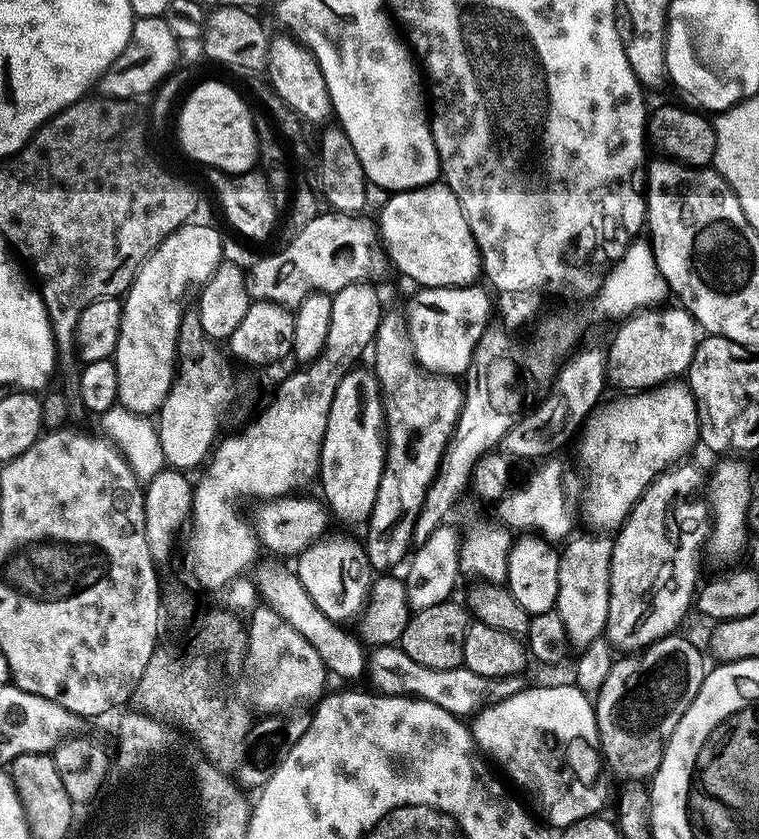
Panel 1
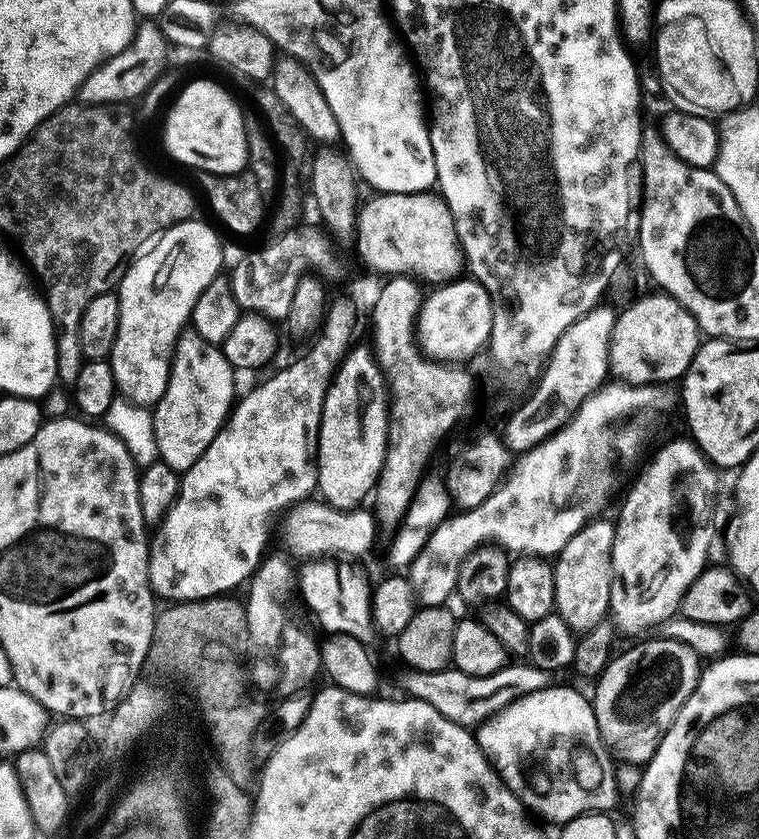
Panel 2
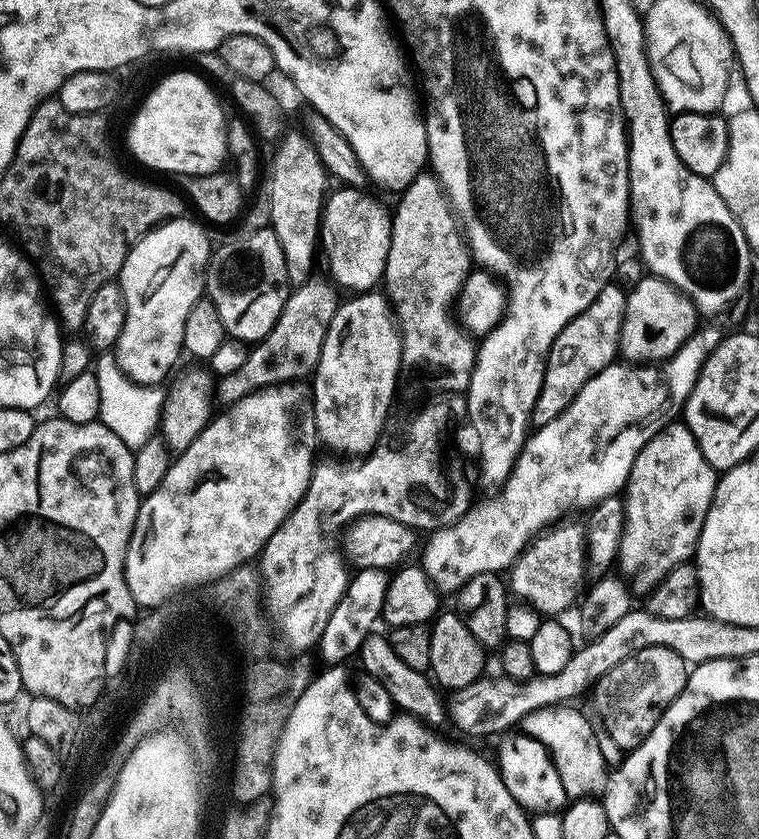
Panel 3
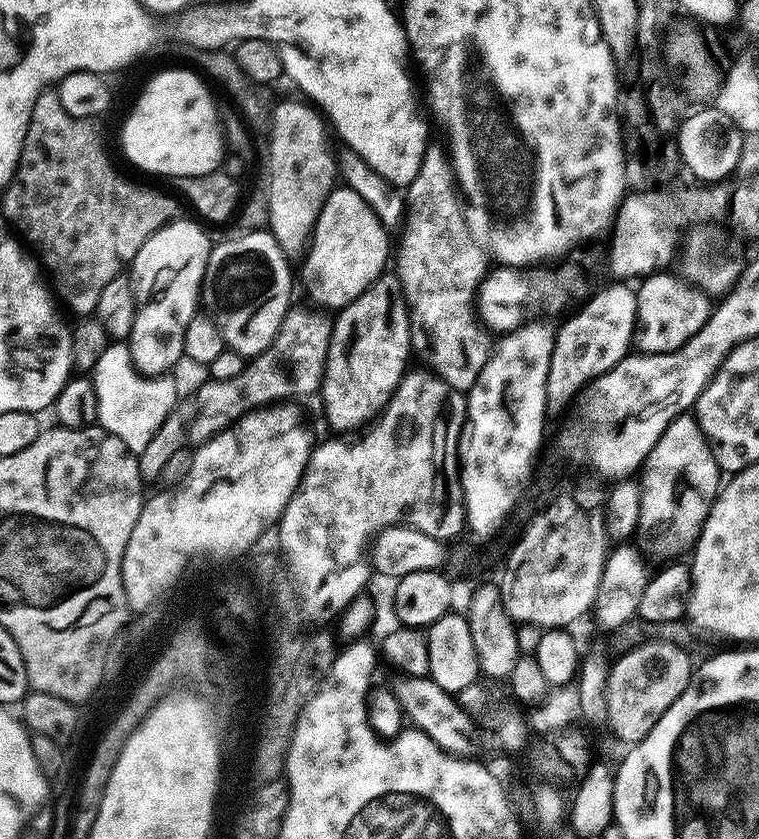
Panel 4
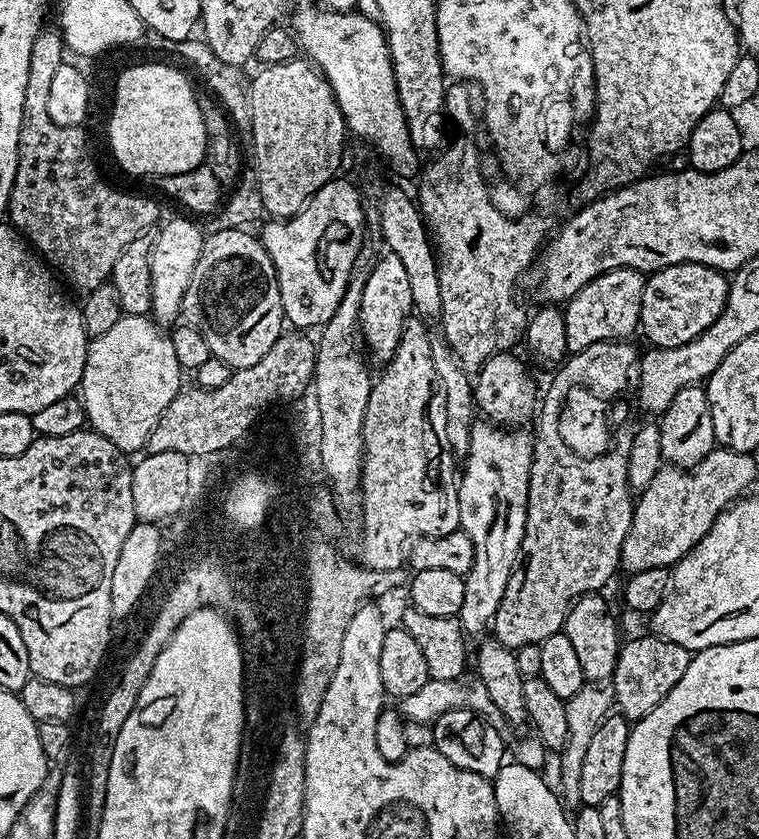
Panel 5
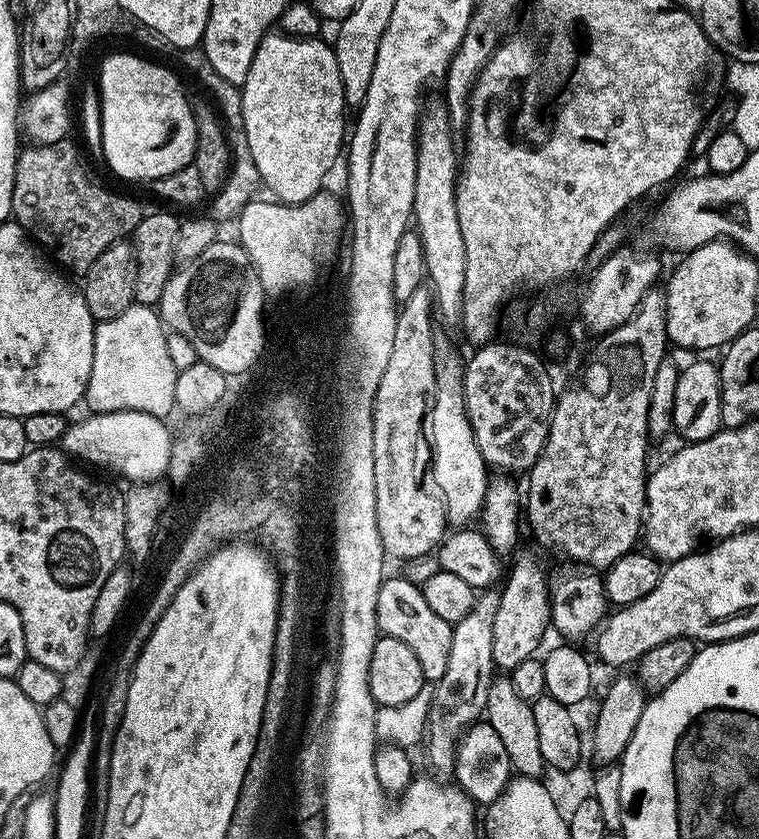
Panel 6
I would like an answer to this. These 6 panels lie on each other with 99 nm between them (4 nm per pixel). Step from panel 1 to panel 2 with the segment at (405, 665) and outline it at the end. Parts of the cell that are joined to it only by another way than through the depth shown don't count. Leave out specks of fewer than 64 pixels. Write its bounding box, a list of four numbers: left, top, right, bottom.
[404,662,550,730]

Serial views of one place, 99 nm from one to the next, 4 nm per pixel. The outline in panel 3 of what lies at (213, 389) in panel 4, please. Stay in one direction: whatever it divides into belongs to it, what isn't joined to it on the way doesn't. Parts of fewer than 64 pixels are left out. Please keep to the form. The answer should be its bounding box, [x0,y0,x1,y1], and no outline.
[218,278,338,405]

